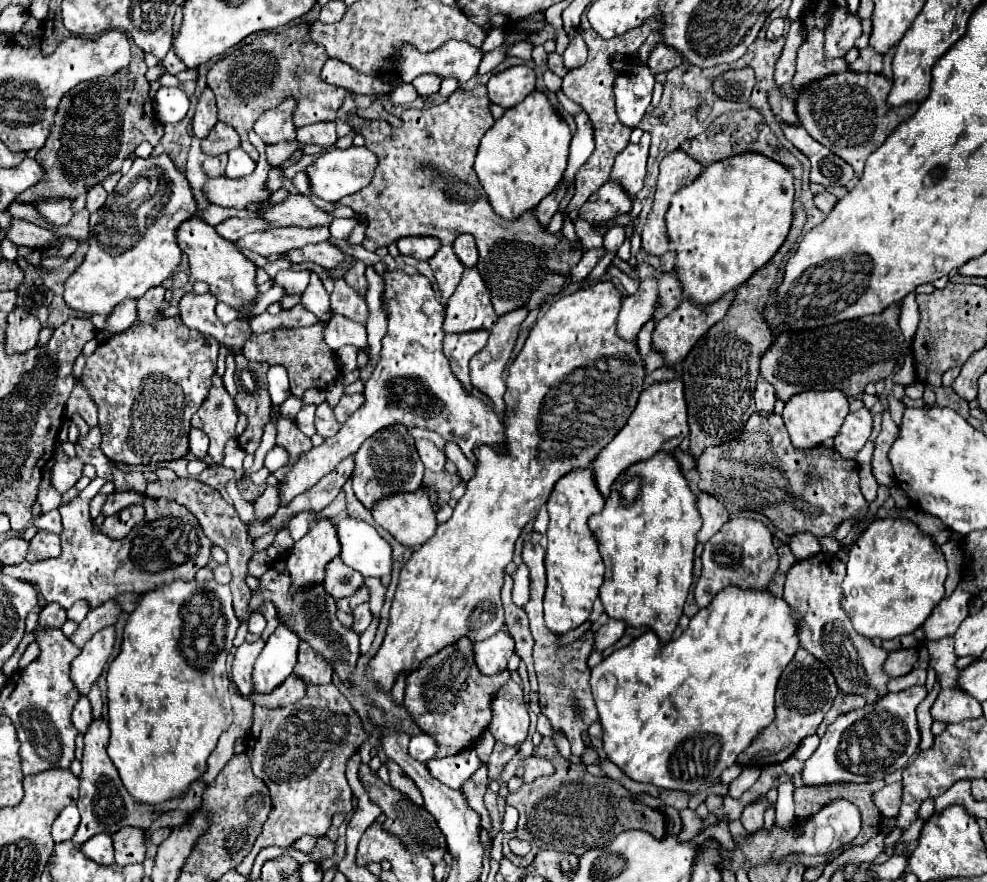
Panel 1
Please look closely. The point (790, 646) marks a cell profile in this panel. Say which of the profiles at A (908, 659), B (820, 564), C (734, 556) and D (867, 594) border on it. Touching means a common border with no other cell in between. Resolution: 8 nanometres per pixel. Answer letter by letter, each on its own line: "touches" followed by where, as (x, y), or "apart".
A: apart
B: touches (794, 619)
C: touches (736, 587)
D: apart

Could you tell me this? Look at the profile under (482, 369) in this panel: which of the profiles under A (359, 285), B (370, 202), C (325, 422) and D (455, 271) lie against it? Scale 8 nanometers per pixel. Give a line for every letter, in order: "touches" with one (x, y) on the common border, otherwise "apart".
A: apart
B: touches (516, 308)
C: apart
D: apart

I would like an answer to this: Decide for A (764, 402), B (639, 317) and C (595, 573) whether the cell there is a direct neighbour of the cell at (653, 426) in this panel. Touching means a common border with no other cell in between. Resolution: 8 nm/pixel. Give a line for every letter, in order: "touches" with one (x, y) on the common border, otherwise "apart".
A: apart
B: apart
C: touches (595, 484)

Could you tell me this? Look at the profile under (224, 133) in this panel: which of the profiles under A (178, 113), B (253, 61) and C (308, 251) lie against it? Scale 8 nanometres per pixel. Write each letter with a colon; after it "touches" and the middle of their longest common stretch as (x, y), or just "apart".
A: apart
B: touches (234, 129)
C: apart

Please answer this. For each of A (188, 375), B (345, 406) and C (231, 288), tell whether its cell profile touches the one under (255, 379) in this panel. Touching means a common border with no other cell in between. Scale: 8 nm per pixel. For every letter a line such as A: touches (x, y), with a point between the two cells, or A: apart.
A: apart
B: apart
C: apart

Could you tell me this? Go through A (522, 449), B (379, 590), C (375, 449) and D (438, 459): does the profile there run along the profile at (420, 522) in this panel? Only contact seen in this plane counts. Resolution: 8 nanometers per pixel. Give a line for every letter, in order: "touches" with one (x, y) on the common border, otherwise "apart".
A: touches (427, 539)
B: apart
C: touches (393, 495)
D: apart

